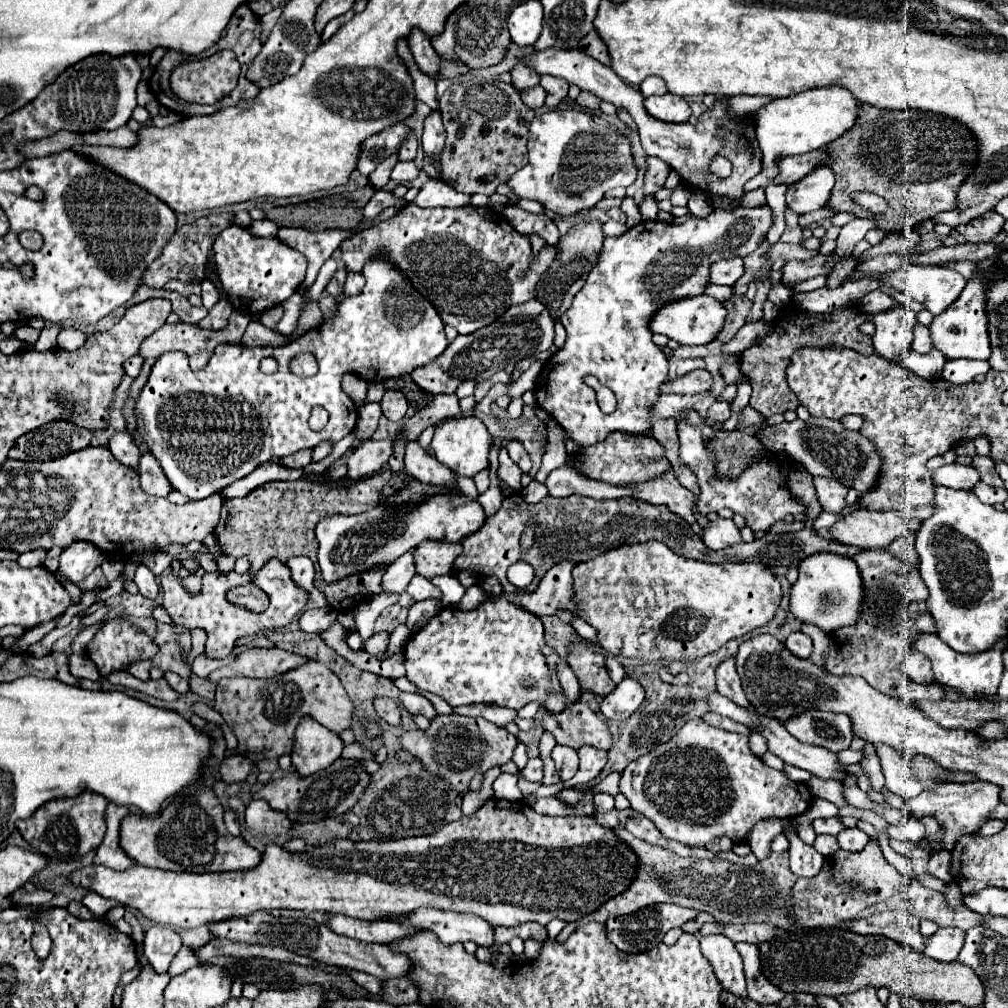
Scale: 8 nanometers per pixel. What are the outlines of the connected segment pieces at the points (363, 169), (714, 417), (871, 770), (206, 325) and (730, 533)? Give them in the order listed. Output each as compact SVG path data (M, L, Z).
M395 123L387 129L383 129L381 133L367 137L361 143L361 151L359 151L359 159L357 159L357 171L361 175L371 175L375 171L375 167L385 157L399 151L399 145L405 139L407 131L409 131L409 127L405 123Z
M715 401L709 411L707 411L707 417L711 419L711 423L723 423L731 417L731 403L727 401Z
M865 741L865 747L861 749L863 751L863 761L859 763L861 765L861 771L863 771L863 775L869 779L869 783L871 783L871 787L875 789L875 791L879 791L881 795L887 795L889 793L889 789L885 787L885 777L883 777L883 773L881 773L881 765L879 765L879 757L875 755L875 747L871 745L871 741Z
M221 299L209 311L209 315L197 323L197 327L203 327L203 329L225 329L227 321L229 321L229 301Z
M719 517L717 521L711 521L711 525L703 531L703 543L713 551L719 551L743 543L743 537L739 527L733 523L733 519Z

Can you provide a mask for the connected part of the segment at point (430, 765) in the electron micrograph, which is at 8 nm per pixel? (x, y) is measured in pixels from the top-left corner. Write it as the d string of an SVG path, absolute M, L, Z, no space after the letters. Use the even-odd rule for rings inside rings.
M437 715L429 729L421 731L405 731L401 735L401 747L411 753L425 771L443 777L449 781L459 793L469 793L469 783L477 773L485 773L495 765L503 765L511 759L517 737L511 735L505 727L493 725L483 717L463 717L463 715Z

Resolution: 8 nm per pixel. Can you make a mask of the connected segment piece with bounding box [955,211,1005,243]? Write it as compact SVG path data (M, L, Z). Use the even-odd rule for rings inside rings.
M989 211L977 219L973 219L971 223L967 225L959 225L955 227L955 231L959 235L965 237L965 241L971 241L971 243L979 243L979 241L991 241L1003 227L1005 219L995 213L995 211Z

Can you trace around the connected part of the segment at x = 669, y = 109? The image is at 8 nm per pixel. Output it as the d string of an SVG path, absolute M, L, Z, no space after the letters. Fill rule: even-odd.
M661 95L661 97L647 97L645 99L645 109L661 121L669 121L669 123L683 123L689 121L691 117L691 107L689 103L679 97L679 95Z

